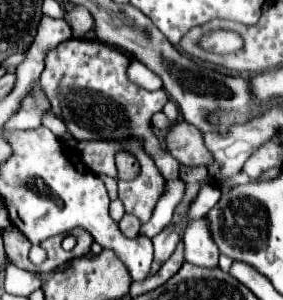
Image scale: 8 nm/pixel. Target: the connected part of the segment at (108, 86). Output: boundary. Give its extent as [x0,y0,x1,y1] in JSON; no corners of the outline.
[39,39,181,181]

